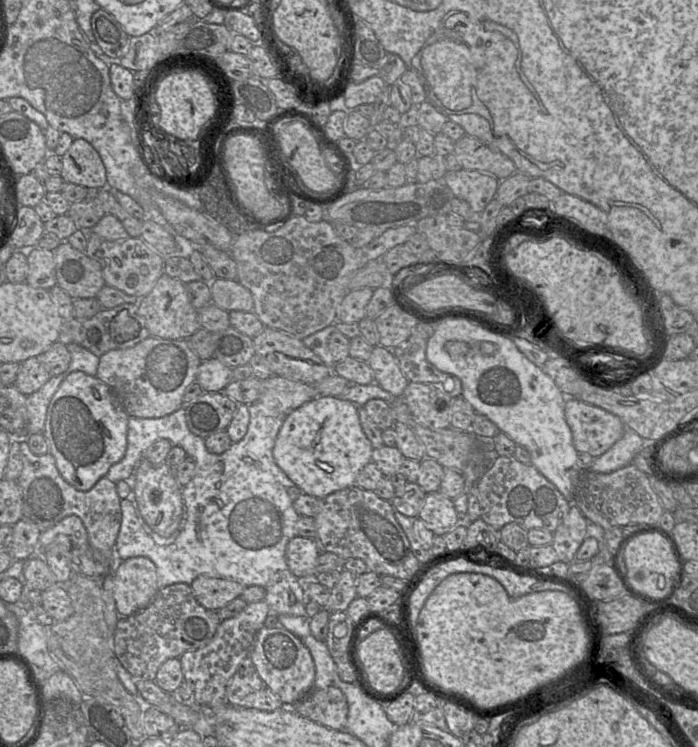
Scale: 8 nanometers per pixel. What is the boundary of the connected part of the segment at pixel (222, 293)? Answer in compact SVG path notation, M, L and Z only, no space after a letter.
M214 278L210 282L211 302L217 307L230 311L253 311L251 292L237 280Z

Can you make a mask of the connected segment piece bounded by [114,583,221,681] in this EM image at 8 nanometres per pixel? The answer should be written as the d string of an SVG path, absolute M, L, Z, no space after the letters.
M176 583L158 590L152 601L129 617L120 617L114 632L114 652L121 665L135 679L154 681L160 666L168 659L180 658L188 651L195 651L210 643L221 620L218 611L200 605L188 584Z

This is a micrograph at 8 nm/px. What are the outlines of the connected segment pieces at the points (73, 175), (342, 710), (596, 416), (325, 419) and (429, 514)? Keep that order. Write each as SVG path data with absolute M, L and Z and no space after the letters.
M74 139L61 156L61 178L88 188L100 190L107 187L106 168L96 149L84 139Z
M337 687L312 689L290 708L327 728L337 731L343 731L346 728L348 703L344 693Z
M565 394L565 419L578 452L597 458L609 450L624 434L622 420L600 408Z
M318 396L285 417L273 457L302 493L322 499L356 485L359 473L372 461L373 450L361 427L356 404L341 397Z
M440 491L426 495L418 517L439 536L445 535L461 522L454 506L454 499Z

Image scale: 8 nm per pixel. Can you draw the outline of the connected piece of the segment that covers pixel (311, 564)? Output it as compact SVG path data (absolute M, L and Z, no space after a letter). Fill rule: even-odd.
M295 536L286 546L289 570L300 580L315 578L315 565L320 551L314 539Z

